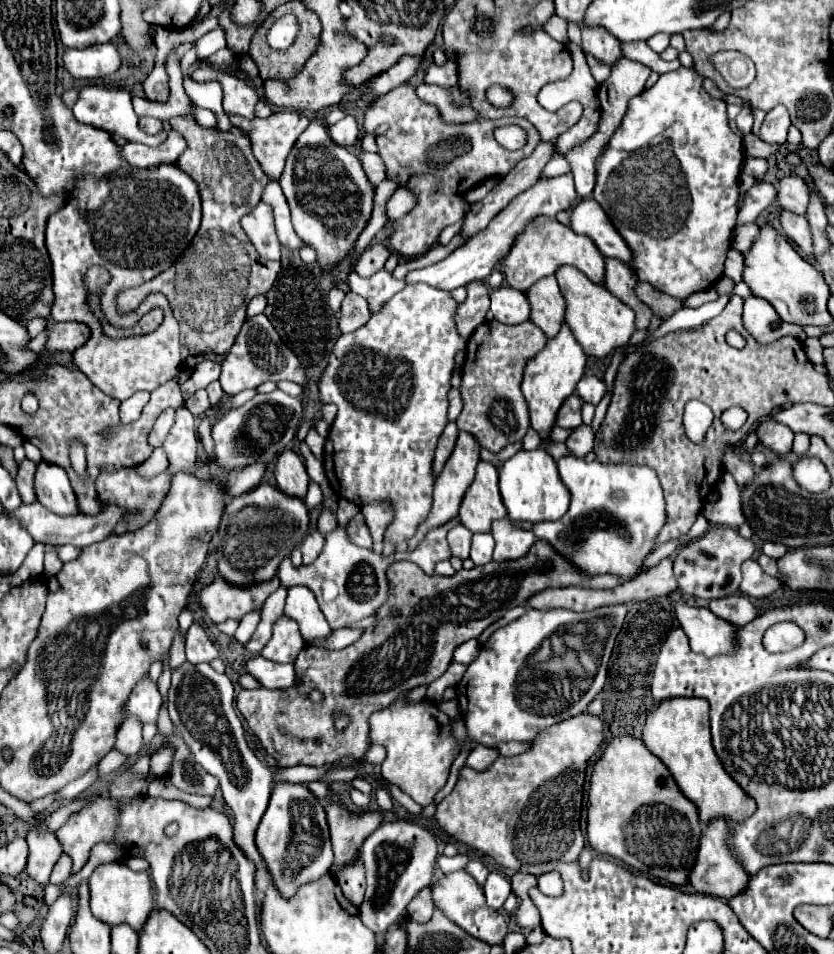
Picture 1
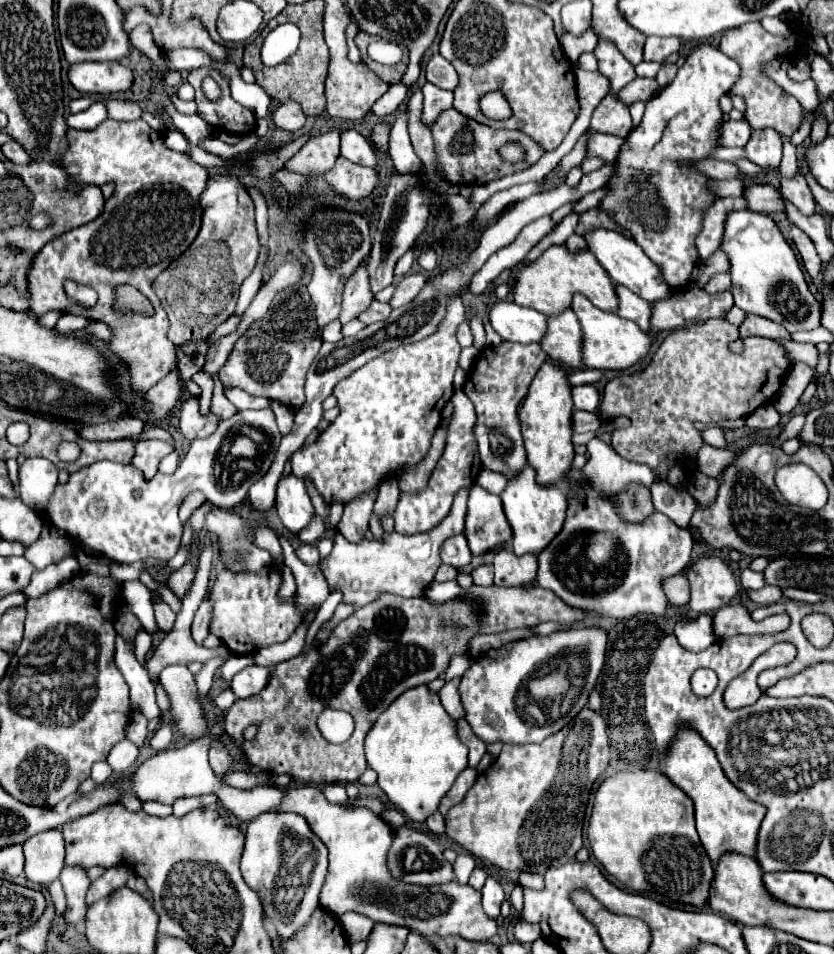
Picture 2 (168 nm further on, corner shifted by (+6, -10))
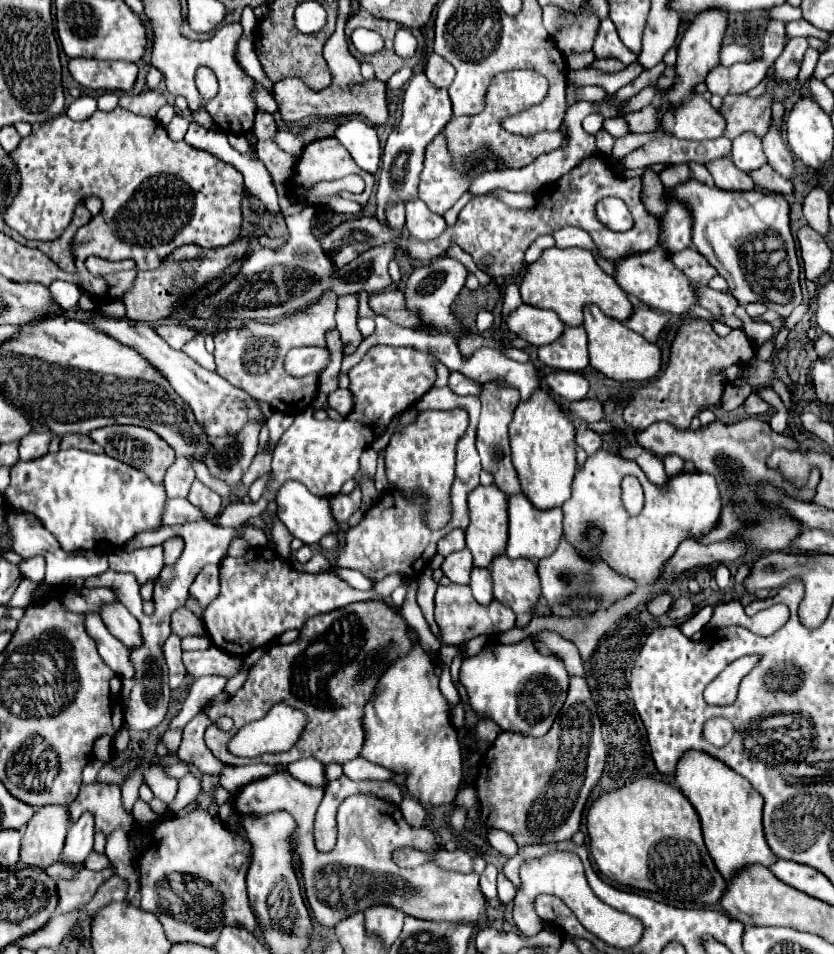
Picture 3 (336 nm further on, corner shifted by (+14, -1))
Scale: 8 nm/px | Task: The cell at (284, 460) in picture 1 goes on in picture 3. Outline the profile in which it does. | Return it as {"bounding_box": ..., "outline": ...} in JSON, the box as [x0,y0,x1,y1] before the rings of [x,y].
{"bounding_box":[276,481,342,545],"outline":[[[296,481],[284,483],[284,489],[280,489],[280,493],[276,497],[276,503],[278,503],[276,515],[282,519],[282,523],[288,527],[288,531],[306,545],[318,545],[322,537],[338,535],[342,531],[342,525],[332,515],[330,499],[312,495],[304,485],[298,485]]]}

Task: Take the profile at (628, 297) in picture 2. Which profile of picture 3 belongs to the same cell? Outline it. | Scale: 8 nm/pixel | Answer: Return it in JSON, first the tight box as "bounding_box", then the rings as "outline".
{"bounding_box":[626,305,668,343],"outline":[[[638,305],[632,313],[632,317],[628,319],[626,327],[640,333],[642,337],[646,337],[650,343],[656,343],[660,339],[662,329],[668,323],[668,315],[666,313],[658,313],[652,309],[644,309],[644,305]]]}

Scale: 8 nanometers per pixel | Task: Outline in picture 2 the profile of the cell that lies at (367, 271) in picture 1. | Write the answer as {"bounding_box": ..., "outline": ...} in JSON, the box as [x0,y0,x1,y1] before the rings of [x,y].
{"bounding_box":[340,258,372,324],"outline":[[[368,258],[360,262],[360,266],[354,270],[354,274],[346,280],[344,294],[342,294],[342,312],[340,322],[346,324],[354,320],[362,310],[366,310],[372,302],[370,292],[370,278],[368,278]]]}

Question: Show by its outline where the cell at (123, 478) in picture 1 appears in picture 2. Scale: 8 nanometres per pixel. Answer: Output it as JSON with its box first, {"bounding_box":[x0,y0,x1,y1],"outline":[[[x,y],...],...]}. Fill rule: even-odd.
{"bounding_box":[48,408,282,564],"outline":[[[270,408],[236,412],[230,420],[220,422],[214,434],[192,442],[180,468],[170,476],[158,472],[146,480],[132,464],[126,466],[110,460],[82,468],[70,476],[66,486],[58,484],[48,502],[48,518],[68,538],[116,562],[130,564],[148,558],[166,562],[174,558],[180,548],[182,522],[178,520],[178,508],[186,494],[198,490],[198,486],[212,486],[212,502],[220,508],[234,508],[246,498],[248,488],[272,466],[280,438],[282,434]],[[250,436],[260,436],[260,444],[248,444],[254,452],[246,450],[244,444],[244,438]]]}

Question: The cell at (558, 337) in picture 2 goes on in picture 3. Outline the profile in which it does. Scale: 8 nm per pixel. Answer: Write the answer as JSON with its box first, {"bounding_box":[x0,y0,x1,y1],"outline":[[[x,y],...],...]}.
{"bounding_box":[538,327,588,371],"outline":[[[568,327],[564,337],[552,345],[542,345],[538,357],[554,369],[584,371],[588,367],[588,341],[584,327]]]}

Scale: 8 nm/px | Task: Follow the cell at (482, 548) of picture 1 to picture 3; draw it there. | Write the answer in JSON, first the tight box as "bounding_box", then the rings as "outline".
{"bounding_box":[470,569,494,605],"outline":[[[474,569],[470,587],[472,587],[472,593],[480,605],[490,605],[494,601],[492,577],[490,577],[488,569]]]}

